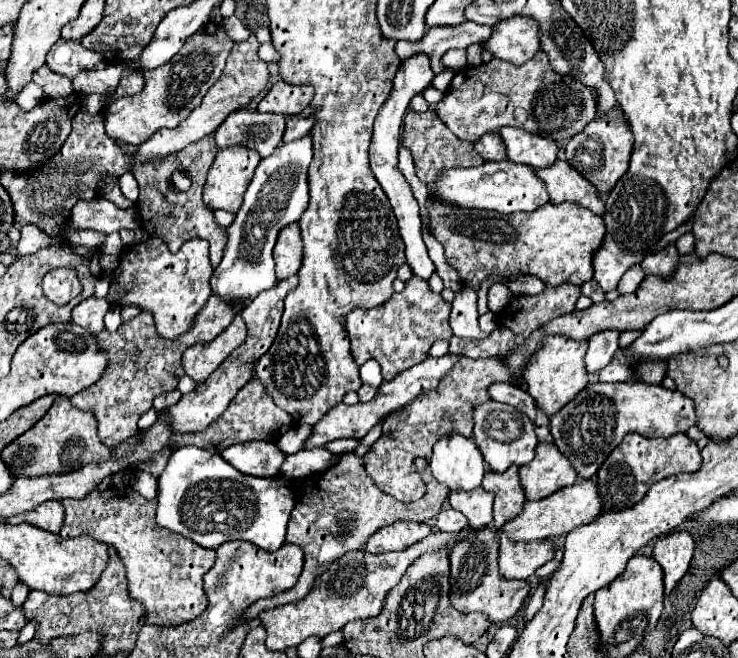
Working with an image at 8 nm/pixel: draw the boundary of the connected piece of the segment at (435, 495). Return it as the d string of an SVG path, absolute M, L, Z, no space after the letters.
M344 453L340 457L340 461L322 475L320 483L314 485L314 489L310 493L306 493L296 503L296 507L292 511L292 517L288 521L286 543L294 543L294 545L302 547L302 551L304 551L304 569L302 569L302 575L298 579L298 583L282 595L274 595L272 599L256 601L254 605L250 605L244 611L240 621L250 623L266 609L280 607L280 605L286 605L286 603L296 603L298 599L306 597L306 593L312 589L316 577L320 577L330 567L330 563L334 563L338 557L342 557L348 551L362 549L366 545L368 537L376 529L386 527L394 521L424 523L424 521L430 521L432 517L436 517L438 511L442 509L442 503L448 495L448 489L432 477L426 459L416 459L416 469L422 475L428 491L422 499L418 499L414 503L402 503L402 501L382 493L374 485L374 481L364 473L364 465L362 465L360 457L356 457L354 453Z

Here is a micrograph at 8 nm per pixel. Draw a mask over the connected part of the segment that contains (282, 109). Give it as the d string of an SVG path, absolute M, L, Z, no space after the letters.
M278 81L268 95L258 103L260 113L280 113L280 115L290 115L290 113L300 113L308 107L310 99L314 95L314 89L310 85L290 85L284 81Z

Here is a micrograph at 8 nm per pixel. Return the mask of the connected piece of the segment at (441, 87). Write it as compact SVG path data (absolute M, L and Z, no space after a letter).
M445 70L444 72L437 74L434 78L434 87L439 91L446 92L450 88L450 83L454 77L453 70Z

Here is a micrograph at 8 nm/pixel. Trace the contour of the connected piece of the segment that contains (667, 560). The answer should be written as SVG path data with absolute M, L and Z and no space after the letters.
M674 531L660 537L654 543L652 559L660 563L664 571L664 589L670 593L674 585L684 577L688 571L688 563L694 553L694 541L686 531Z

